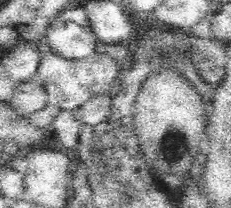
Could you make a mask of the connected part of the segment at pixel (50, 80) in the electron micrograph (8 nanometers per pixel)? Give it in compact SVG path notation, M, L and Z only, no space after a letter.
M48 49L48 51L42 51L42 59L40 59L36 77L40 79L42 87L48 93L48 105L74 111L84 101L88 101L92 95L108 93L108 89L112 87L112 83L116 79L116 73L118 73L118 65L106 53L94 51L92 55L88 55L84 59L64 59L58 53Z

